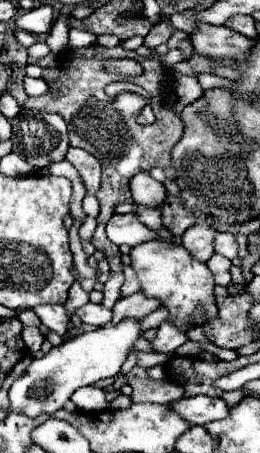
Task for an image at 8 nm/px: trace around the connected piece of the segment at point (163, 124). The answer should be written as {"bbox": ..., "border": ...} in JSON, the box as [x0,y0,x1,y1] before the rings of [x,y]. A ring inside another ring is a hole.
{"bbox":[22,46,182,308],"border":[[[88,46],[80,50],[66,50],[60,56],[60,76],[58,76],[58,88],[62,90],[62,96],[52,98],[50,94],[42,94],[38,98],[28,98],[22,108],[26,110],[40,110],[40,112],[56,112],[66,120],[68,126],[68,138],[70,146],[82,148],[86,152],[92,152],[100,162],[102,162],[102,186],[96,194],[100,202],[100,214],[98,214],[98,226],[92,236],[92,244],[96,250],[104,253],[110,262],[110,278],[104,284],[104,300],[102,306],[112,308],[116,300],[120,298],[120,286],[124,282],[122,274],[122,262],[120,262],[119,247],[110,244],[104,228],[110,216],[114,214],[114,206],[118,202],[128,202],[128,182],[134,174],[142,170],[150,170],[152,166],[162,166],[168,170],[168,176],[174,178],[174,168],[172,168],[172,156],[170,150],[172,146],[180,140],[182,136],[182,122],[180,118],[172,112],[166,100],[166,88],[168,88],[168,68],[160,62],[160,54],[156,48],[150,48],[150,56],[142,58],[136,52],[122,50],[120,46],[116,48],[104,48],[104,46]],[[110,58],[132,58],[136,60],[144,72],[135,78],[129,78],[133,83],[143,87],[145,90],[154,94],[150,100],[150,106],[156,114],[156,122],[150,126],[142,126],[136,120],[124,120],[124,116],[114,108],[112,98],[104,94],[106,84],[120,80],[118,74],[112,74],[104,68],[104,62]]]}

